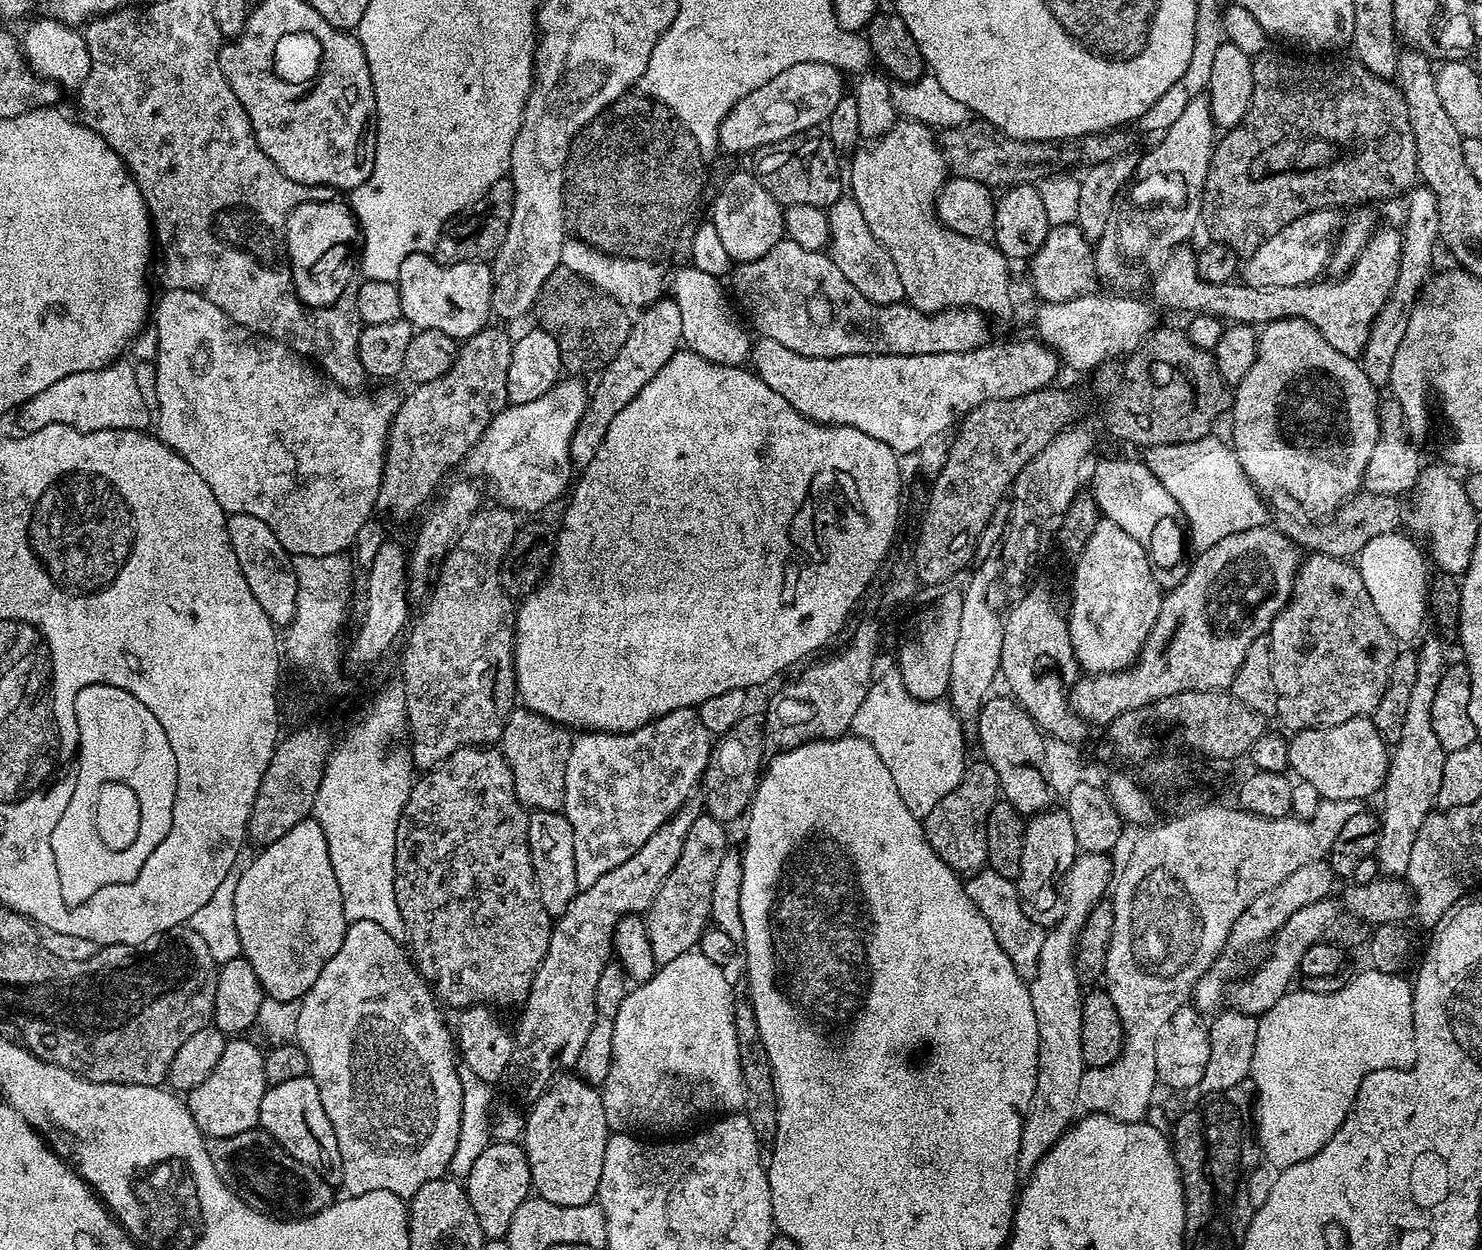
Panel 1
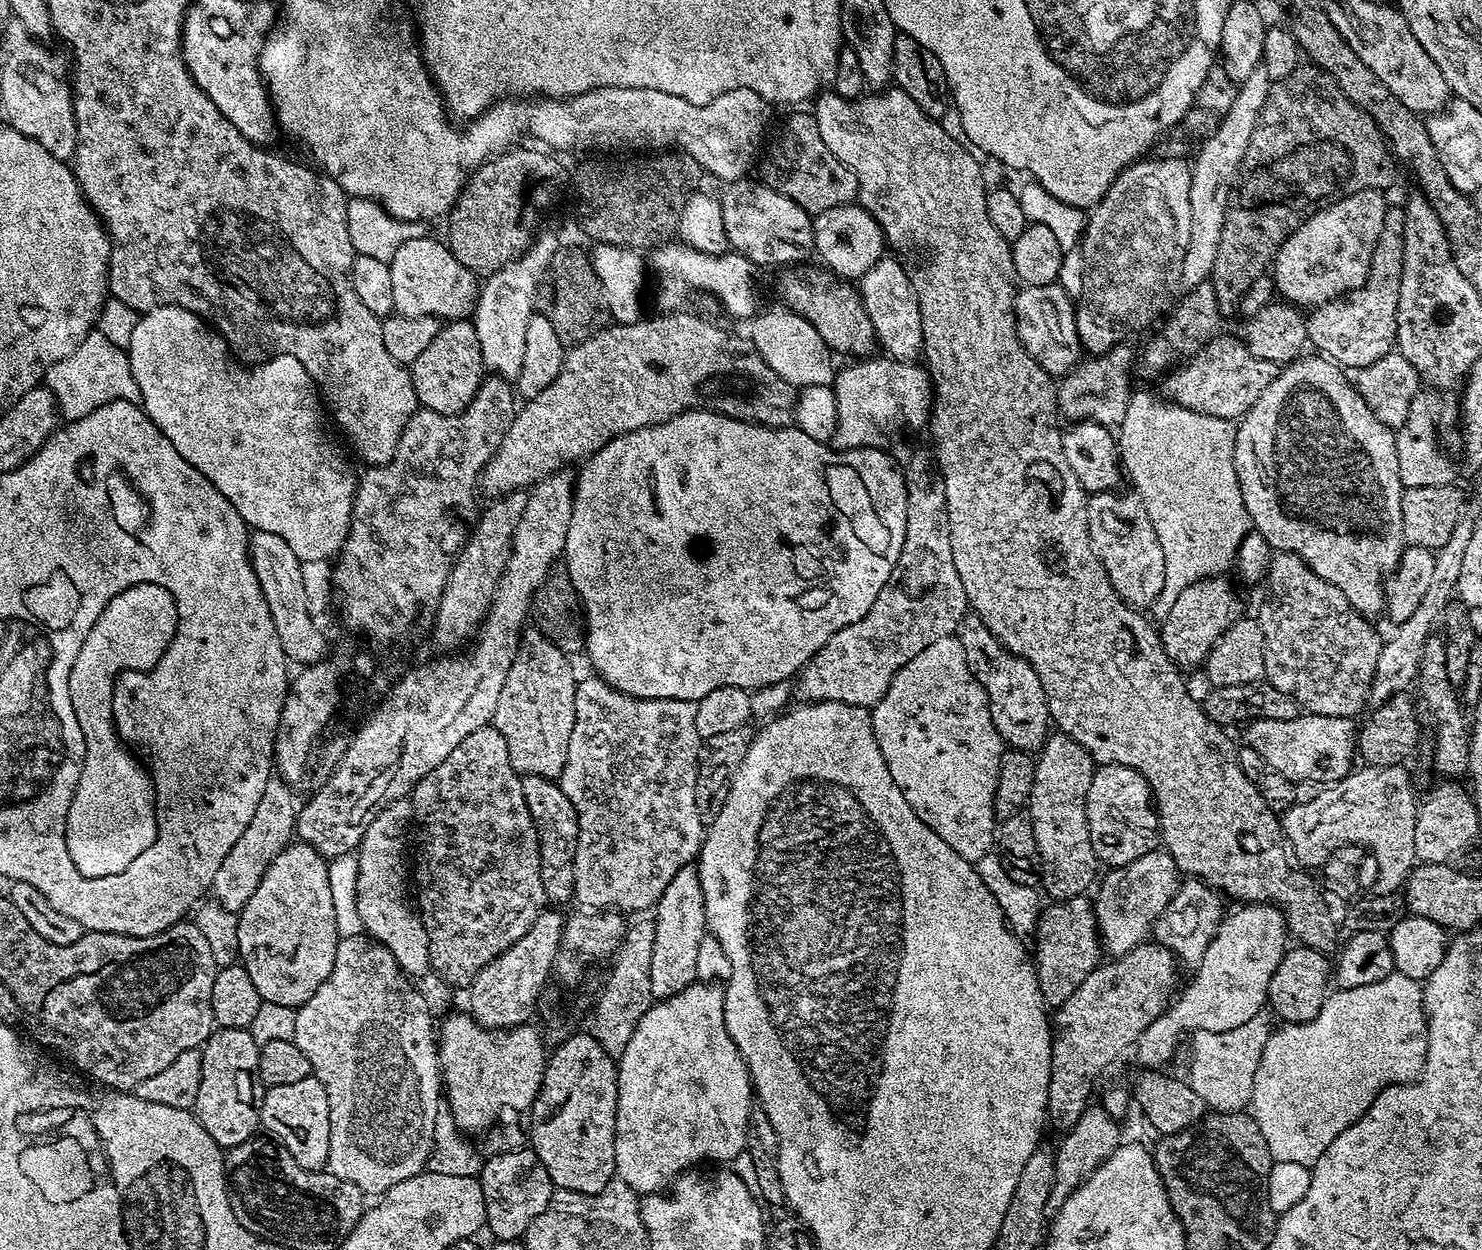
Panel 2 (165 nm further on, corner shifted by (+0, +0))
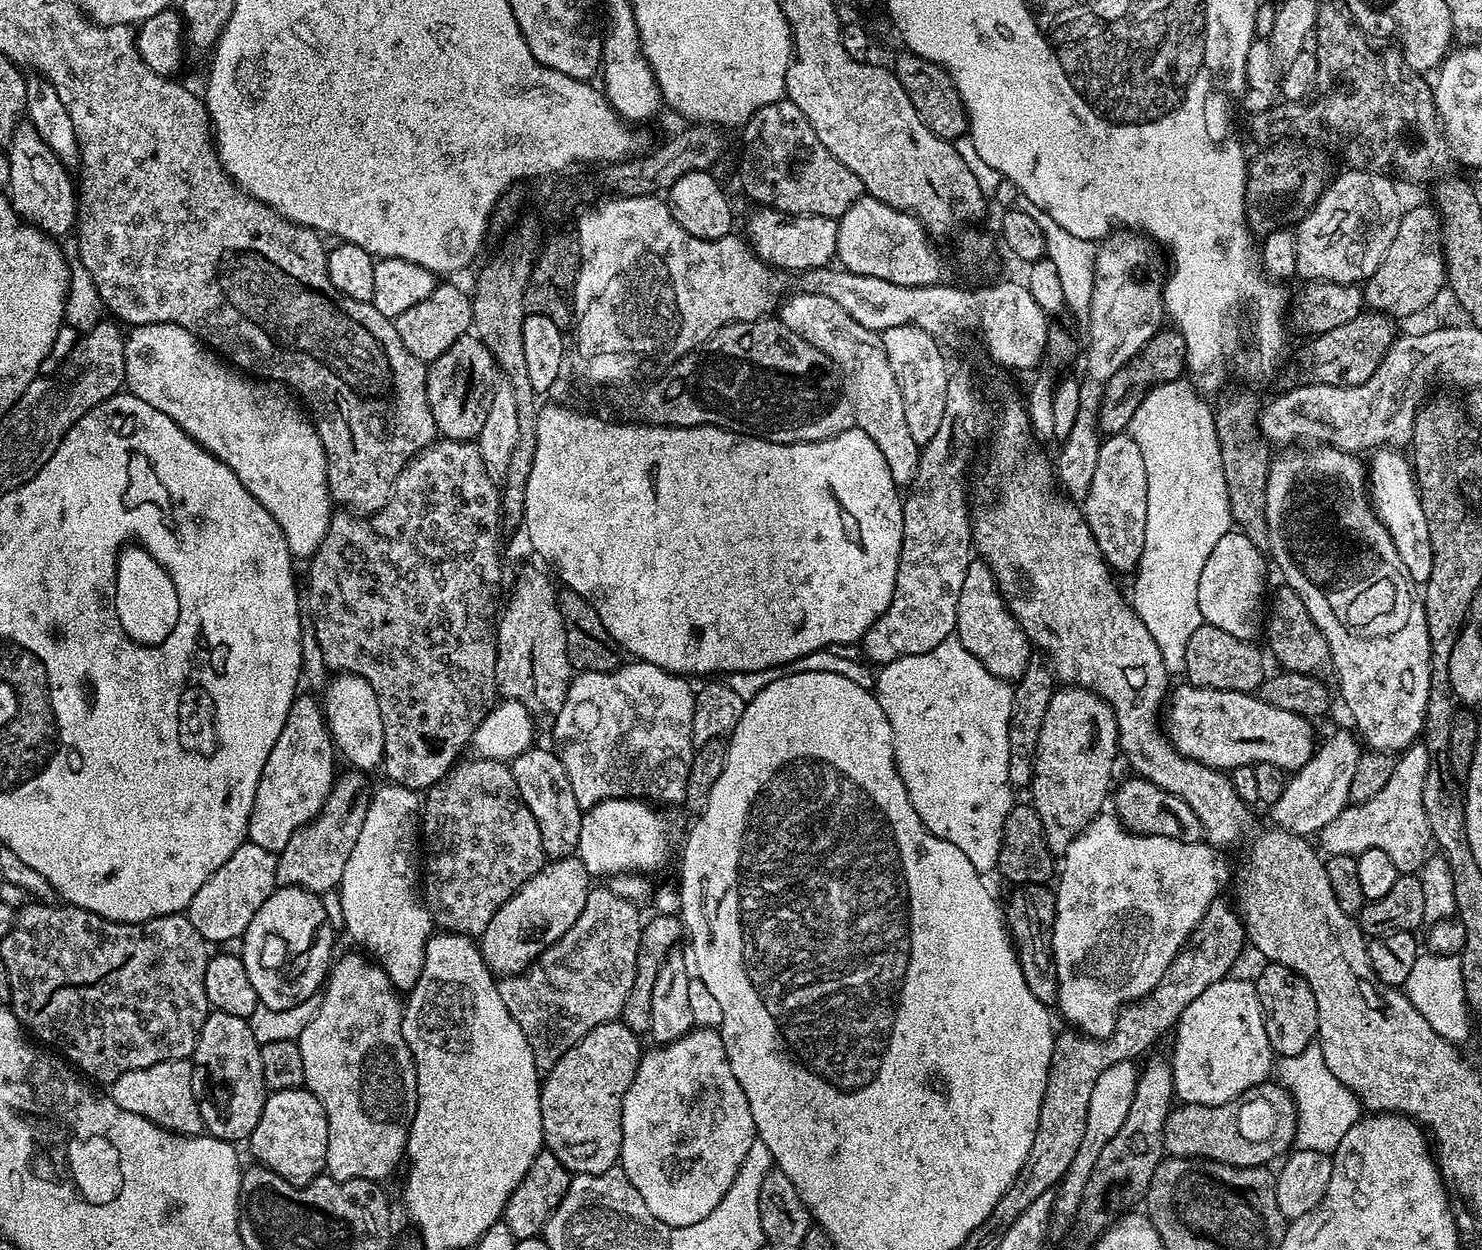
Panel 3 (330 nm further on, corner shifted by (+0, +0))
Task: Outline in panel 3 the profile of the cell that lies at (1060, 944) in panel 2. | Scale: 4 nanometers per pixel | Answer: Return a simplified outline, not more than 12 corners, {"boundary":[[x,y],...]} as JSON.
{"boundary":[[1048,884],[1011,889],[1006,927],[1022,978],[1055,1005],[1049,951],[1056,894]]}

